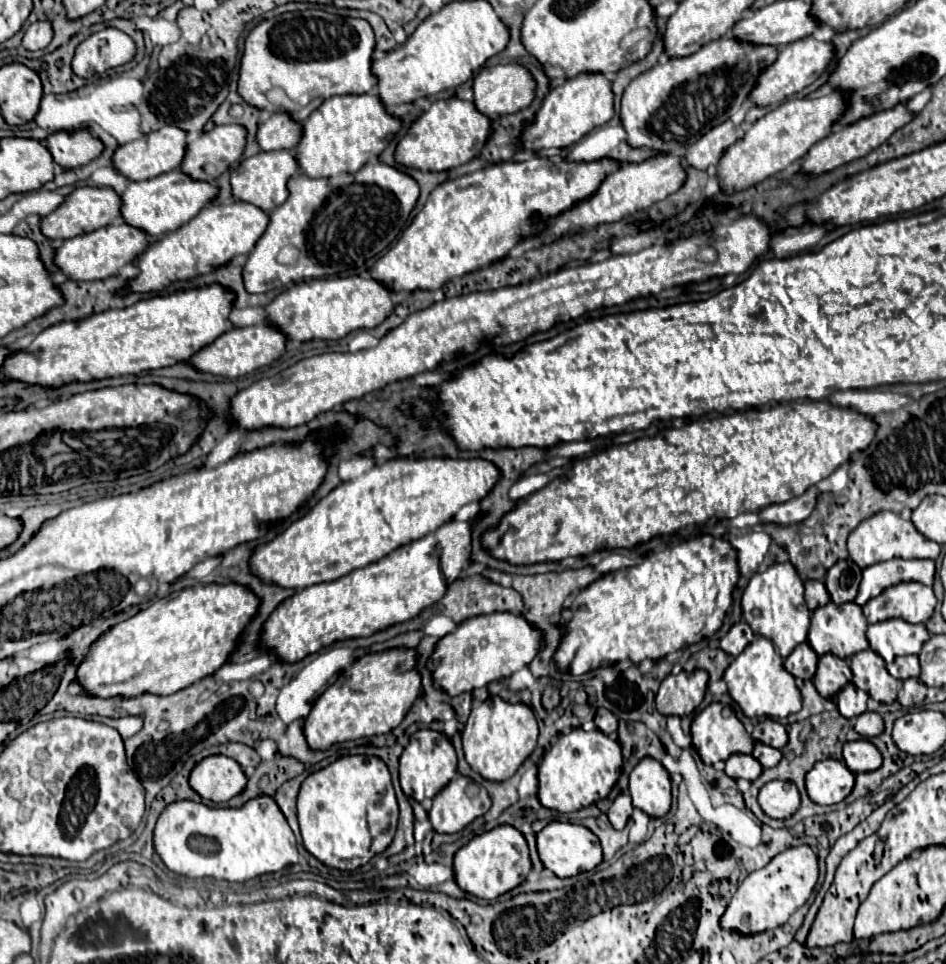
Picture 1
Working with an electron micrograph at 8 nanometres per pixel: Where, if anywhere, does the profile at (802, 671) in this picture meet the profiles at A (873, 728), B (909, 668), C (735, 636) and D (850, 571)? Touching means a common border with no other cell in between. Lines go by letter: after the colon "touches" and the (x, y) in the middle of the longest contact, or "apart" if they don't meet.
A: apart
B: apart
C: apart
D: apart

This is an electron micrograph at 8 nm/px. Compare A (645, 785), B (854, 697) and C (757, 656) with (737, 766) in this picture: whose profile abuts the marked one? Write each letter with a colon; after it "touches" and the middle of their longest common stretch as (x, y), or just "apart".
A: apart
B: apart
C: apart

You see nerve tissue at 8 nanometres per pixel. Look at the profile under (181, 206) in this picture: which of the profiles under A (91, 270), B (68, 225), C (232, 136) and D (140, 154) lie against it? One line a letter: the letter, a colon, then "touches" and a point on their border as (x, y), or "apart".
A: touches (134, 226)
B: touches (120, 206)
C: touches (193, 178)
D: touches (155, 176)

